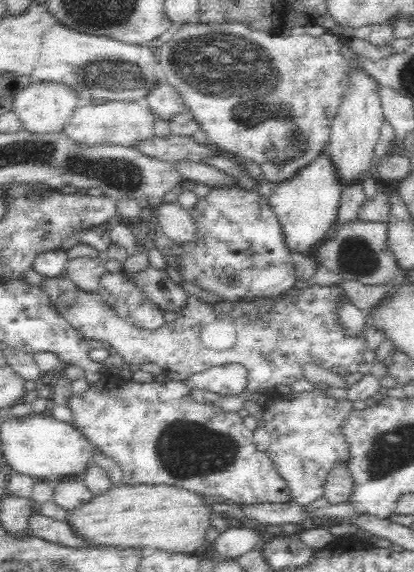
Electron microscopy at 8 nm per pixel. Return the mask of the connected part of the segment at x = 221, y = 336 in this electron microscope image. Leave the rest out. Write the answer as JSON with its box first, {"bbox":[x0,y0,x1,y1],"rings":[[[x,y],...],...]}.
{"bbox":[41,277,367,413],"rings":[[[62,277],[56,278],[44,278],[44,282],[42,283],[41,290],[48,296],[51,304],[53,304],[54,308],[59,312],[59,315],[75,330],[78,330],[86,339],[93,338],[99,340],[102,344],[109,344],[109,346],[115,348],[115,352],[123,358],[123,362],[127,365],[131,364],[141,364],[141,363],[150,363],[157,364],[159,368],[162,368],[163,373],[169,376],[169,380],[177,380],[177,381],[187,381],[189,378],[192,378],[195,374],[201,374],[201,372],[205,372],[205,370],[209,370],[214,366],[221,365],[243,365],[247,369],[249,384],[247,384],[247,390],[243,392],[243,394],[238,397],[223,397],[217,398],[217,400],[223,400],[223,411],[228,413],[238,413],[241,409],[244,408],[245,404],[249,400],[257,400],[259,395],[271,395],[274,390],[281,385],[290,386],[298,381],[305,380],[305,373],[303,370],[303,366],[305,364],[316,364],[323,368],[323,370],[328,370],[329,372],[335,373],[341,377],[347,378],[349,380],[354,380],[358,377],[359,366],[364,363],[363,354],[367,351],[366,338],[363,337],[351,337],[349,335],[345,335],[345,331],[341,329],[341,325],[339,325],[336,307],[338,306],[338,296],[335,293],[336,289],[332,288],[332,286],[317,286],[311,285],[307,286],[307,288],[303,288],[303,290],[296,291],[295,286],[291,288],[287,292],[283,292],[283,294],[277,296],[276,298],[271,299],[261,299],[256,300],[255,302],[243,303],[241,301],[235,303],[229,302],[218,302],[215,304],[211,304],[206,302],[202,298],[198,297],[195,294],[191,294],[185,292],[186,302],[185,307],[182,307],[179,311],[176,311],[177,318],[175,318],[174,322],[165,322],[163,325],[159,326],[157,330],[147,330],[142,328],[137,328],[135,325],[130,324],[129,322],[120,318],[111,306],[108,306],[102,299],[101,295],[97,292],[87,292],[80,290],[77,286],[71,281]]]}

